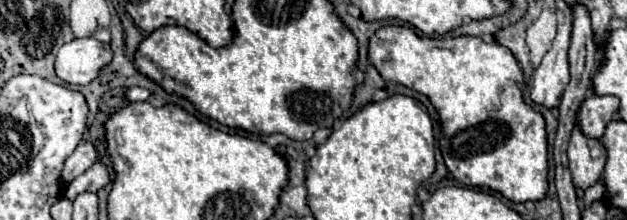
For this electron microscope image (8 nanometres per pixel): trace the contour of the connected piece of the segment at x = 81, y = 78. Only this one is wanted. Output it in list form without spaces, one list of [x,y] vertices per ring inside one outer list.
[[[80,38],[64,44],[56,56],[54,70],[70,86],[86,86],[98,78],[100,70],[110,64],[110,44],[94,38]]]

